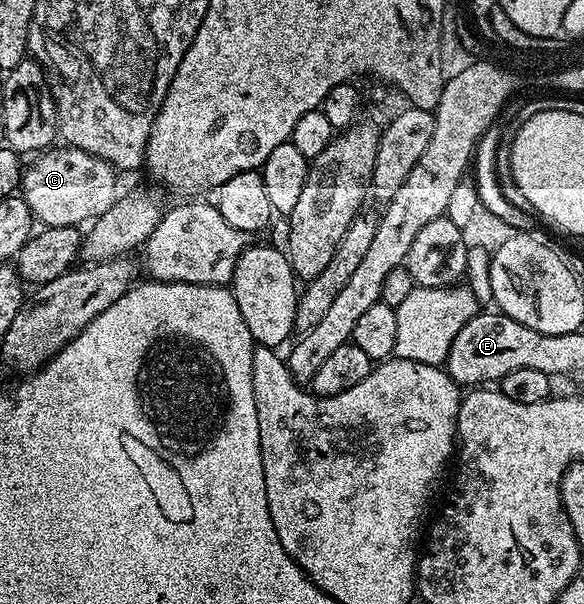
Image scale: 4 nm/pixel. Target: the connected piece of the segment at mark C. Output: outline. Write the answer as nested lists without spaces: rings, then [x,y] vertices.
[[[62,147],[48,149],[34,159],[37,161],[24,169],[21,181],[23,199],[46,227],[74,227],[94,221],[119,197],[118,175],[111,165],[79,148]]]

